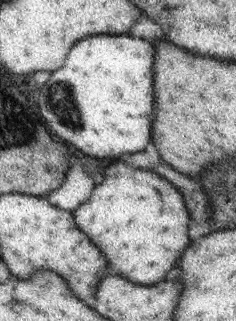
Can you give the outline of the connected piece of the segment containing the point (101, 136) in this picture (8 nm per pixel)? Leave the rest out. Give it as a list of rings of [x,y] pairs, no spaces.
[[[97,35],[77,41],[69,51],[65,65],[51,73],[51,79],[37,97],[37,107],[45,125],[94,159],[118,159],[125,153],[143,151],[151,141],[153,121],[153,45],[137,37]]]

